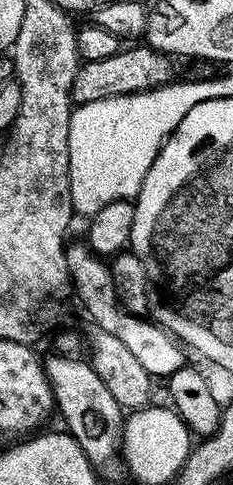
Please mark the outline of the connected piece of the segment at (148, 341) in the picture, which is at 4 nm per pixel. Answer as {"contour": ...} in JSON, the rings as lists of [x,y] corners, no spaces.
{"contour":[[[70,242],[65,248],[65,256],[73,278],[76,296],[85,299],[90,315],[97,321],[96,326],[107,333],[115,333],[115,337],[119,337],[119,341],[123,341],[123,345],[127,345],[128,351],[135,356],[135,361],[139,361],[139,365],[147,369],[150,377],[158,377],[157,375],[168,377],[180,367],[186,366],[187,359],[184,353],[173,344],[174,336],[172,334],[169,336],[159,324],[136,315],[133,312],[136,310],[127,306],[106,260],[98,257],[88,242]]]}

